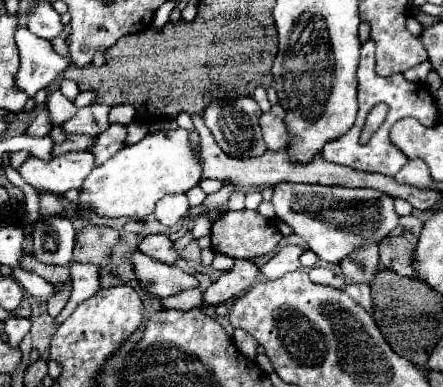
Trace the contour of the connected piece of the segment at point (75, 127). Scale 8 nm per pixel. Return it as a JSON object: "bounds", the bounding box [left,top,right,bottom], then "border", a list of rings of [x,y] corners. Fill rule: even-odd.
{"bounds":[61,103,111,137],"border":[[[97,103],[80,107],[76,115],[61,127],[70,134],[87,134],[95,137],[110,126],[108,121],[110,110],[111,106]]]}

